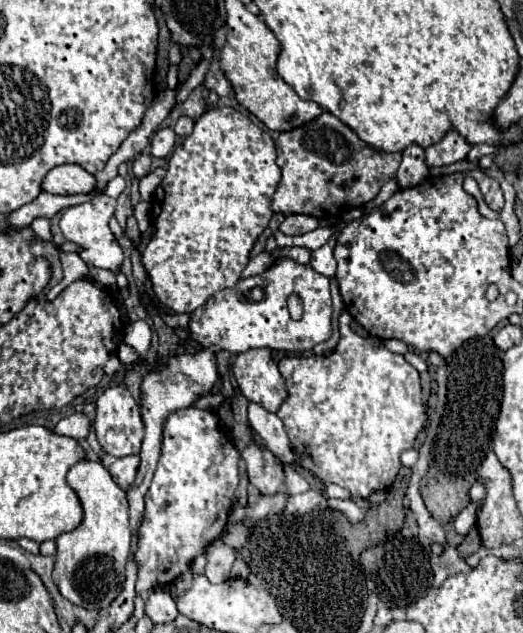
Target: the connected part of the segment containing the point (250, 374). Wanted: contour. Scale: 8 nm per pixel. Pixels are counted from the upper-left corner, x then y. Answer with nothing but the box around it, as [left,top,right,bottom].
[234,349,286,413]

